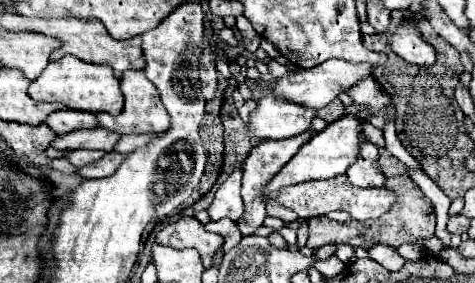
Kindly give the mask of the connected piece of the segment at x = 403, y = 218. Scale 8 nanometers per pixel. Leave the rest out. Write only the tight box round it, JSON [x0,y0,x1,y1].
[308,157,436,249]

